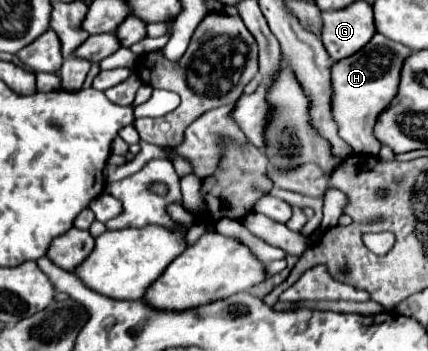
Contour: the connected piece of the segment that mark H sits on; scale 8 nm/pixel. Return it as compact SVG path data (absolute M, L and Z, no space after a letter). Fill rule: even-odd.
M374 34L374 38L350 58L342 58L342 62L332 62L330 84L332 84L332 118L338 126L340 138L352 146L356 154L376 156L380 150L378 140L372 134L372 126L378 114L388 106L388 102L396 94L400 68L406 56L412 50L384 38L382 34Z

